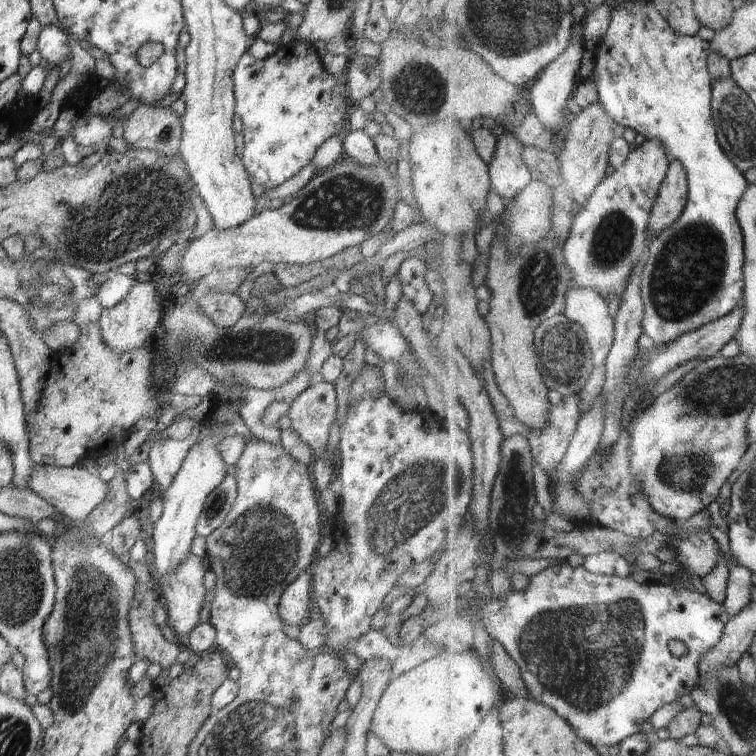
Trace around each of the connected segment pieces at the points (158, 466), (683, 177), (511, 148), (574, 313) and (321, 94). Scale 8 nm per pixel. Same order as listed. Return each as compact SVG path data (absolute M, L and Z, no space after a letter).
M196 424L192 434L180 441L164 437L163 432L157 433L157 440L152 444L147 463L154 481L160 486L162 497L174 482L174 477L178 474L189 448L196 442L200 430L202 425Z
M676 159L671 164L667 180L652 211L650 229L657 235L678 222L687 210L690 196L688 168L684 168L682 160Z
M512 132L499 138L497 154L490 164L491 178L494 192L505 201L515 199L533 181L522 150L524 144Z
M571 288L565 314L588 332L595 368L604 366L616 336L616 321L610 315L608 298L594 288Z
M292 40L262 60L255 59L246 51L237 62L232 82L235 113L243 123L242 164L252 176L252 180L265 190L276 188L292 176L296 176L304 166L312 162L318 148L332 136L338 135L343 128L343 116L347 105L347 97L344 94L346 76L344 74L340 80L328 73L326 59L319 56L313 43Z

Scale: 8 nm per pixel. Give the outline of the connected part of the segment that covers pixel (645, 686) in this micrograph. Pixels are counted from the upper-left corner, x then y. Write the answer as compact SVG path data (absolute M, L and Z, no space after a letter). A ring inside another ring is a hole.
M567 562L552 565L531 578L530 585L526 590L517 588L506 592L506 596L498 596L490 591L485 594L467 592L465 595L464 608L470 610L472 619L480 620L482 626L498 641L502 642L508 652L518 662L522 668L524 682L530 690L530 697L536 702L541 702L550 708L556 709L560 716L572 720L572 726L586 736L586 740L592 740L592 744L602 746L602 751L606 751L611 746L619 745L635 734L642 733L643 726L650 723L650 718L654 712L666 704L672 704L691 694L692 690L700 684L702 677L701 664L705 661L706 654L722 640L725 633L725 626L729 623L730 614L725 610L723 603L716 602L709 596L698 591L692 591L684 586L672 586L659 581L646 581L642 584L636 582L634 578L622 578L618 575L604 575L590 572L585 565L574 567ZM672 640L681 640L688 648L688 654L684 657L676 658L670 650Z

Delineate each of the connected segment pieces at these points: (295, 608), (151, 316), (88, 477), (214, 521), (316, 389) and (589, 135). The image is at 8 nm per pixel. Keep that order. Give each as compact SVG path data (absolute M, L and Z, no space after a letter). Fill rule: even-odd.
M302 571L298 578L293 580L282 593L278 604L280 618L287 624L301 626L309 618L311 602L311 573Z
M135 281L130 294L120 304L102 311L97 324L104 344L110 350L120 352L120 354L124 354L128 350L134 350L134 348L140 348L140 346L149 346L161 330L160 324L165 307L158 298L154 281Z
M34 464L32 476L28 484L34 494L46 500L52 508L56 508L61 515L70 521L86 520L86 517L98 504L108 498L108 483L100 477L90 474L87 469L74 465L72 467L54 466L50 464Z
M226 475L224 482L216 487L212 494L208 494L204 508L196 521L195 531L197 536L210 536L214 530L222 526L224 517L232 510L236 502L237 482L232 475Z
M324 380L318 384L311 384L290 403L290 410L287 415L292 420L291 429L310 446L315 461L324 456L324 452L328 448L330 424L336 419L336 410L338 410L336 389L333 383Z
M601 101L584 108L580 114L571 117L569 123L568 142L560 157L564 184L554 189L554 218L552 218L554 228L550 235L562 246L565 246L570 238L577 215L586 208L589 198L592 198L598 186L609 176L611 150L618 135L617 129L620 127L616 118L608 112L606 104Z

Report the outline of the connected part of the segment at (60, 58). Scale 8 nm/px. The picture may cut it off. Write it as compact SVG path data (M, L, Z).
M45 25L38 37L37 50L49 66L61 68L64 61L71 56L70 39L61 27Z

